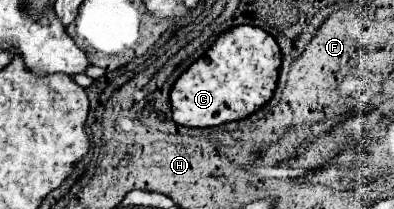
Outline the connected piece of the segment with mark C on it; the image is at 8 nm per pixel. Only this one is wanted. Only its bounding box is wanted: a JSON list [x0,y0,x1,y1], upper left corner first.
[170,26,280,128]

